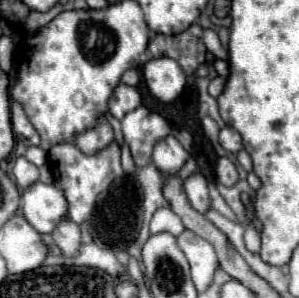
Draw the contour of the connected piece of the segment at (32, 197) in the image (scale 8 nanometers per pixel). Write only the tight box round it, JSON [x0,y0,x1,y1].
[21,183,69,233]

